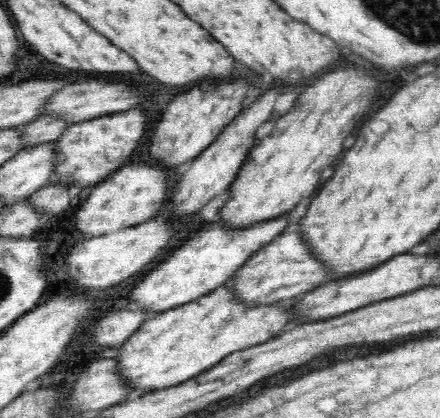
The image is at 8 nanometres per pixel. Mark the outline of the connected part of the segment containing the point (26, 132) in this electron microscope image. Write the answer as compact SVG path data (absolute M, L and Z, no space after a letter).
M41 115L35 120L16 129L18 131L18 145L20 149L52 143L52 141L67 127L66 123Z

